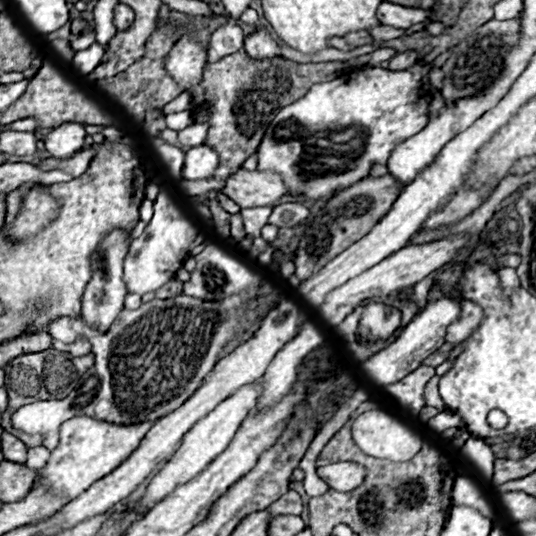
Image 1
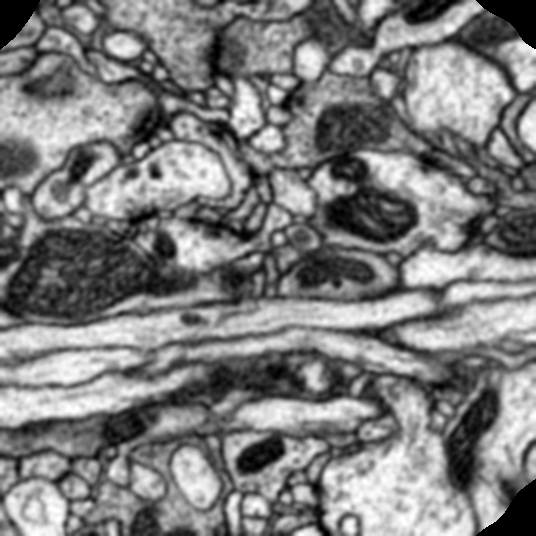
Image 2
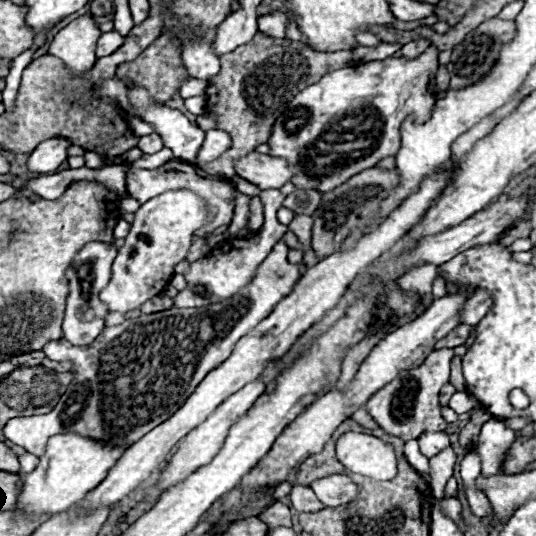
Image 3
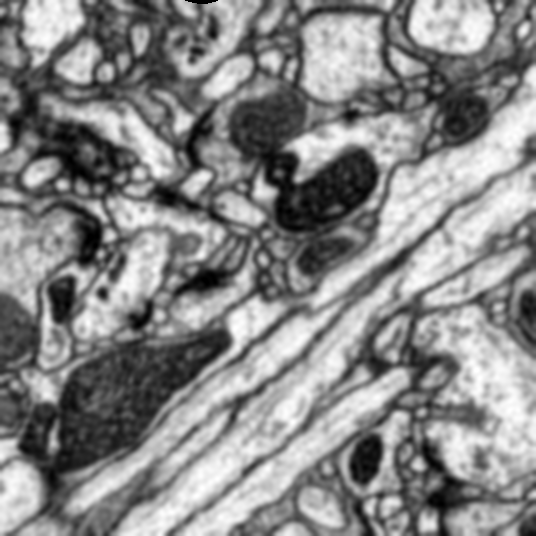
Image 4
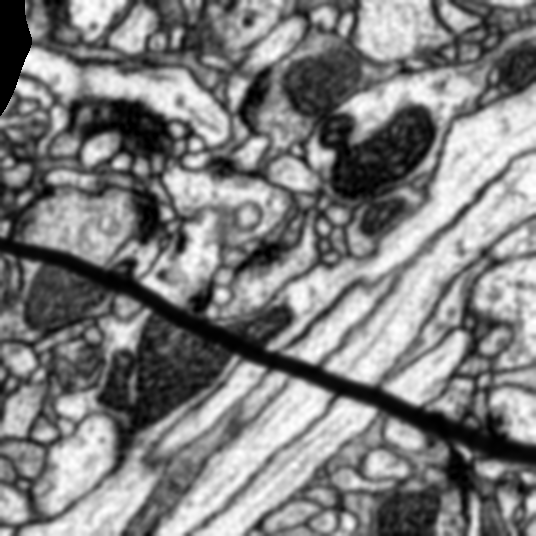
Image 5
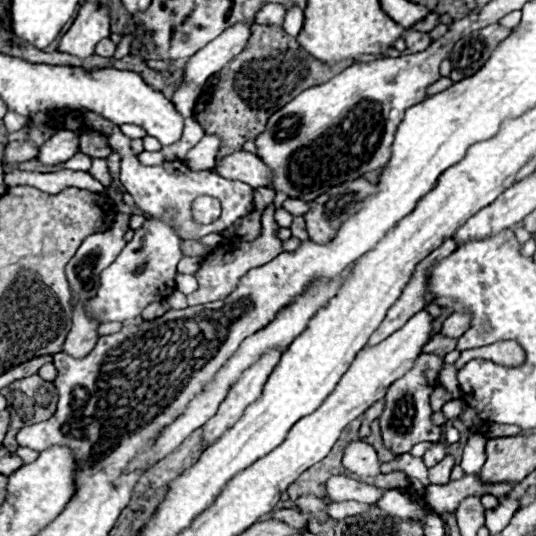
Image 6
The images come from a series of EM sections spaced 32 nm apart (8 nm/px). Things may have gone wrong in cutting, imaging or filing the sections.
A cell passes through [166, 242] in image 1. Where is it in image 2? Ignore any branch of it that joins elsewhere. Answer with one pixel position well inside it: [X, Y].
[177, 173]

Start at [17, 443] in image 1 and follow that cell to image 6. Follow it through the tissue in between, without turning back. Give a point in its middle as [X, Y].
[5, 463]

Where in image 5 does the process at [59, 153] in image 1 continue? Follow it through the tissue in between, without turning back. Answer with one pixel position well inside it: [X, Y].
[102, 148]

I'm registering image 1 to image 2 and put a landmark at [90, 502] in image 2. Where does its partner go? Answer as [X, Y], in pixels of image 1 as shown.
[309, 529]

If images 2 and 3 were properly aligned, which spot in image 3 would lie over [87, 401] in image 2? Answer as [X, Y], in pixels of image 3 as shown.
[235, 462]

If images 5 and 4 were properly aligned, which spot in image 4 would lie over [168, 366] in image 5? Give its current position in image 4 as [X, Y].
[88, 423]

